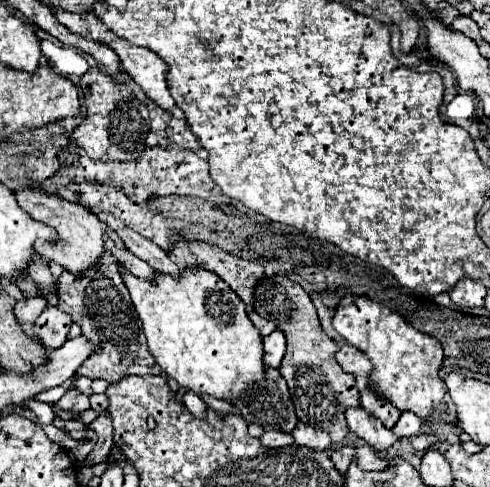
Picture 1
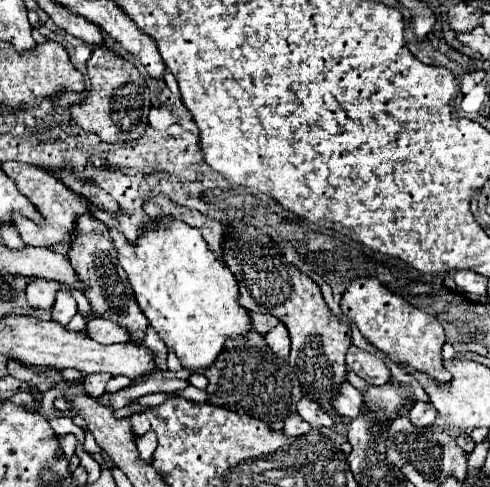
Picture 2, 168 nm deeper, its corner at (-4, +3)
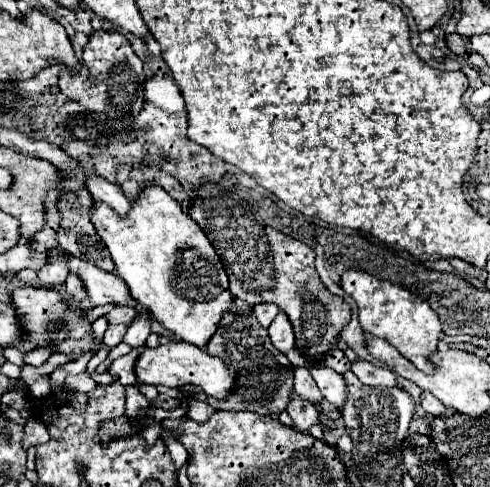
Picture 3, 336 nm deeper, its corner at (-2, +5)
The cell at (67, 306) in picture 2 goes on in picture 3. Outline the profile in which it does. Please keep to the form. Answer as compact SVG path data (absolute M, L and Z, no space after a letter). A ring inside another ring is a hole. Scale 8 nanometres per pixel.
M69 274L69 276L67 276L65 294L67 294L71 300L77 300L77 302L81 302L81 300L87 298L87 290L85 290L85 286L83 286L83 282L81 282L81 278L79 278L77 274Z

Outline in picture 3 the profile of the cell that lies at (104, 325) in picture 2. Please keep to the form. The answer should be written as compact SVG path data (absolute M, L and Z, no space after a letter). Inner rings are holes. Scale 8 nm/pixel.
M143 310L143 314L127 328L125 332L125 338L123 342L131 344L133 348L139 348L139 346L145 346L147 342L147 336L151 334L151 322L153 322L153 316L149 310Z

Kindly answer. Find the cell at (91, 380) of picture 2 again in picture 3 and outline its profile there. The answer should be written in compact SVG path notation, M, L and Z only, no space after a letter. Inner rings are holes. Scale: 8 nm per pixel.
M131 350L129 354L121 356L114 360L109 366L109 373L115 378L116 381L121 384L133 384L137 378L135 378L135 358L139 356L139 350Z

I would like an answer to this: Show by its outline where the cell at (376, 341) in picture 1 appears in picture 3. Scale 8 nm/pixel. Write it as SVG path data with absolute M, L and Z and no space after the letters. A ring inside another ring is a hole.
M347 270L341 276L341 288L353 296L359 306L359 322L363 330L371 336L385 338L391 346L395 346L409 362L413 362L421 372L433 372L433 364L427 360L431 352L437 350L437 342L441 336L441 320L437 312L419 296L409 292L403 286L391 284L387 280L379 280L361 270Z

